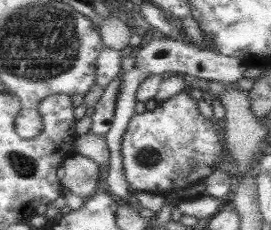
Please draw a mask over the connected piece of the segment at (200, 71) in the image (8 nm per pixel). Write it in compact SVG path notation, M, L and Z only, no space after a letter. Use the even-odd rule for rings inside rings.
M157 37L143 42L142 45L135 50L134 64L131 70L124 73L122 80L122 88L120 88L120 100L116 102L117 116L112 124L111 131L105 137L108 140L110 148L110 164L108 170L105 171L103 183L106 189L120 203L128 203L132 189L128 186L125 175L124 160L122 153L122 142L124 142L124 134L128 132L128 122L134 116L134 106L136 104L135 93L138 86L143 80L152 76L164 76L173 73L174 75L188 75L205 81L223 82L228 85L230 82L236 82L242 78L246 67L237 58L224 56L214 50L199 49L196 45L190 44L183 40L168 39L166 37Z

